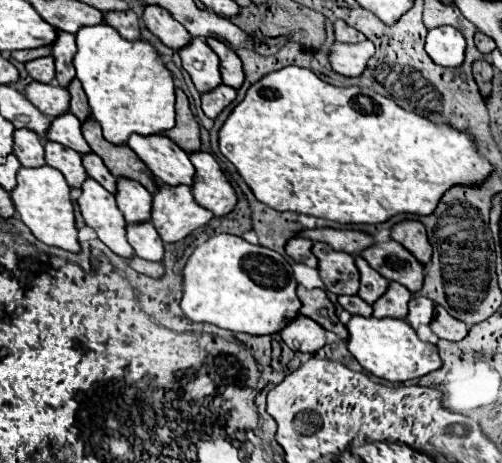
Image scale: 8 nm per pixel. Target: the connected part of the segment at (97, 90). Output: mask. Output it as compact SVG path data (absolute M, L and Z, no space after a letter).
M83 26L75 34L77 54L73 58L73 66L77 70L77 78L83 84L83 90L89 98L89 108L95 120L103 128L103 136L113 144L123 144L129 140L133 132L137 134L161 134L175 126L175 86L171 72L161 64L157 50L143 40L129 42L115 28L101 26Z

